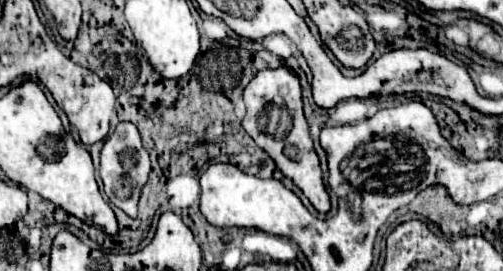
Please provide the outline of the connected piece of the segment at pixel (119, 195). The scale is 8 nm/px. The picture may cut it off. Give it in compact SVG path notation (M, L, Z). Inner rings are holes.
M119 123L115 127L113 135L109 135L105 139L105 145L101 151L99 175L103 179L105 193L107 193L109 201L133 219L137 217L137 201L139 201L143 185L147 183L147 173L149 173L149 155L141 145L137 127L133 123Z

